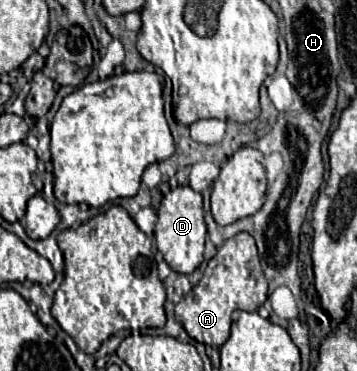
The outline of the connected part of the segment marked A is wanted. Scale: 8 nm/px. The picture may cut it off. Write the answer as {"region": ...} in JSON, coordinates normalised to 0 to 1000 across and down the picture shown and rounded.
{"region":[[[669,625],[664,636],[625,652],[608,685],[585,701],[580,728],[557,765],[490,825],[490,857],[513,873],[524,900],[591,933],[625,933],[641,911],[647,846],[653,836],[720,836],[748,809],[748,755],[725,717],[725,690],[714,668],[714,647],[692,625]]]}

